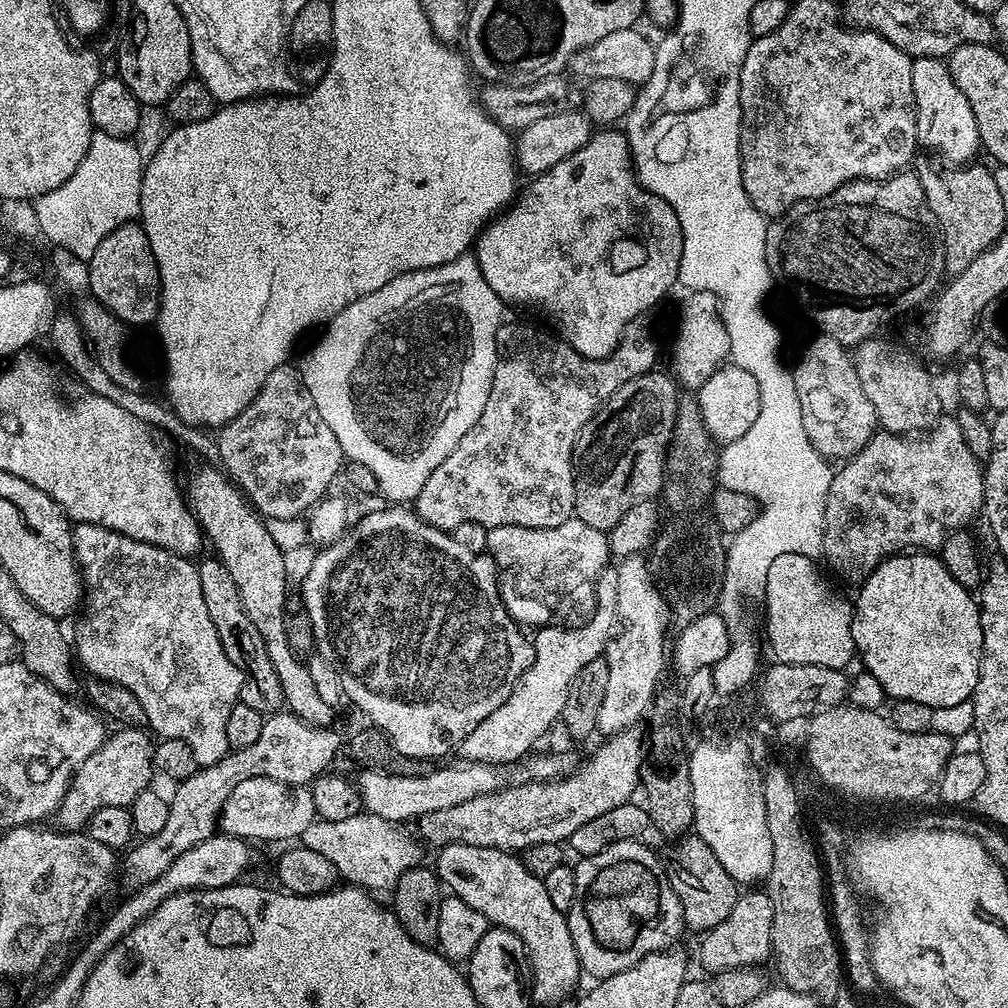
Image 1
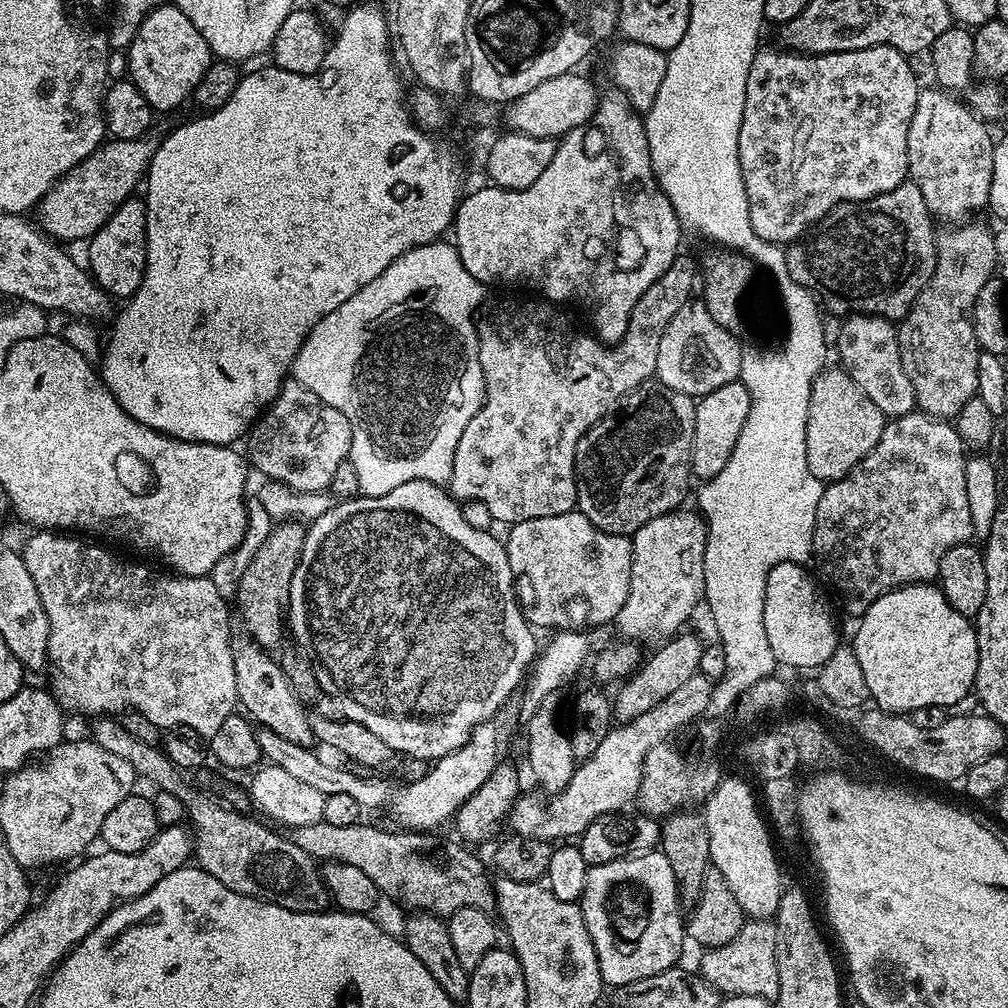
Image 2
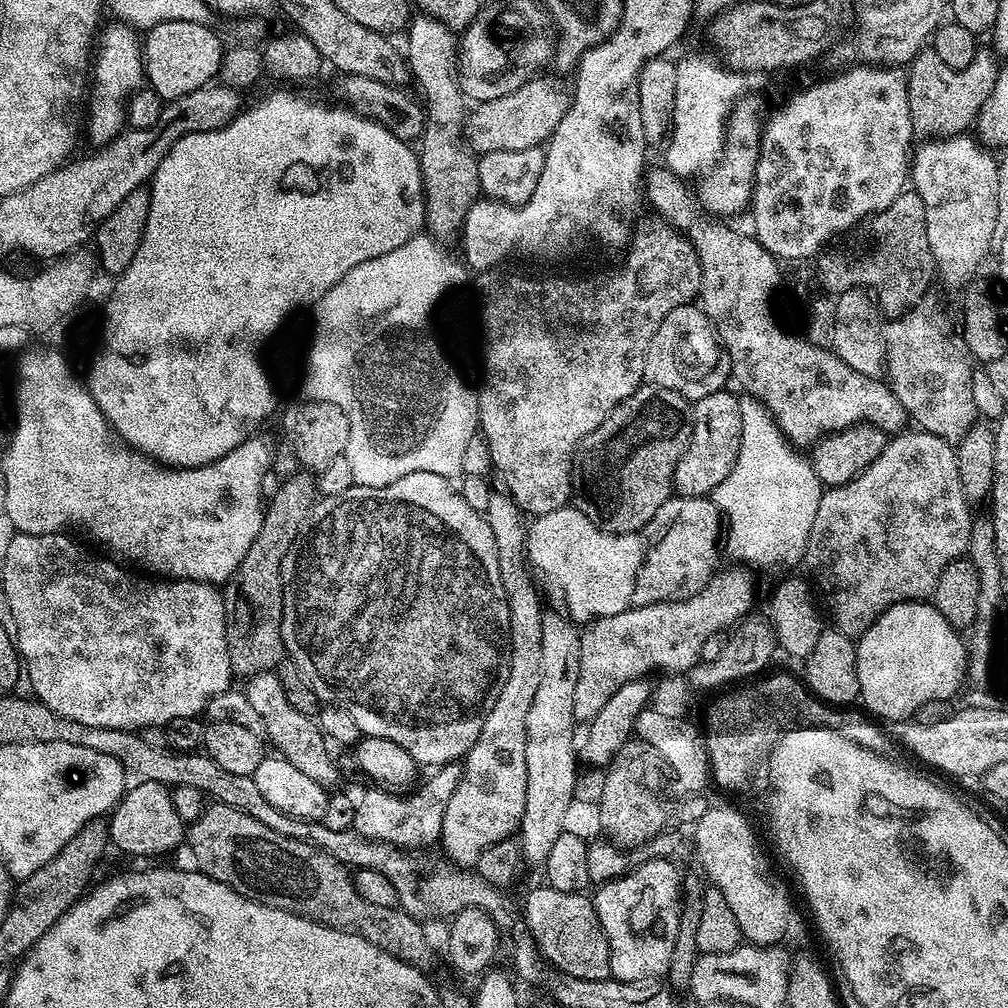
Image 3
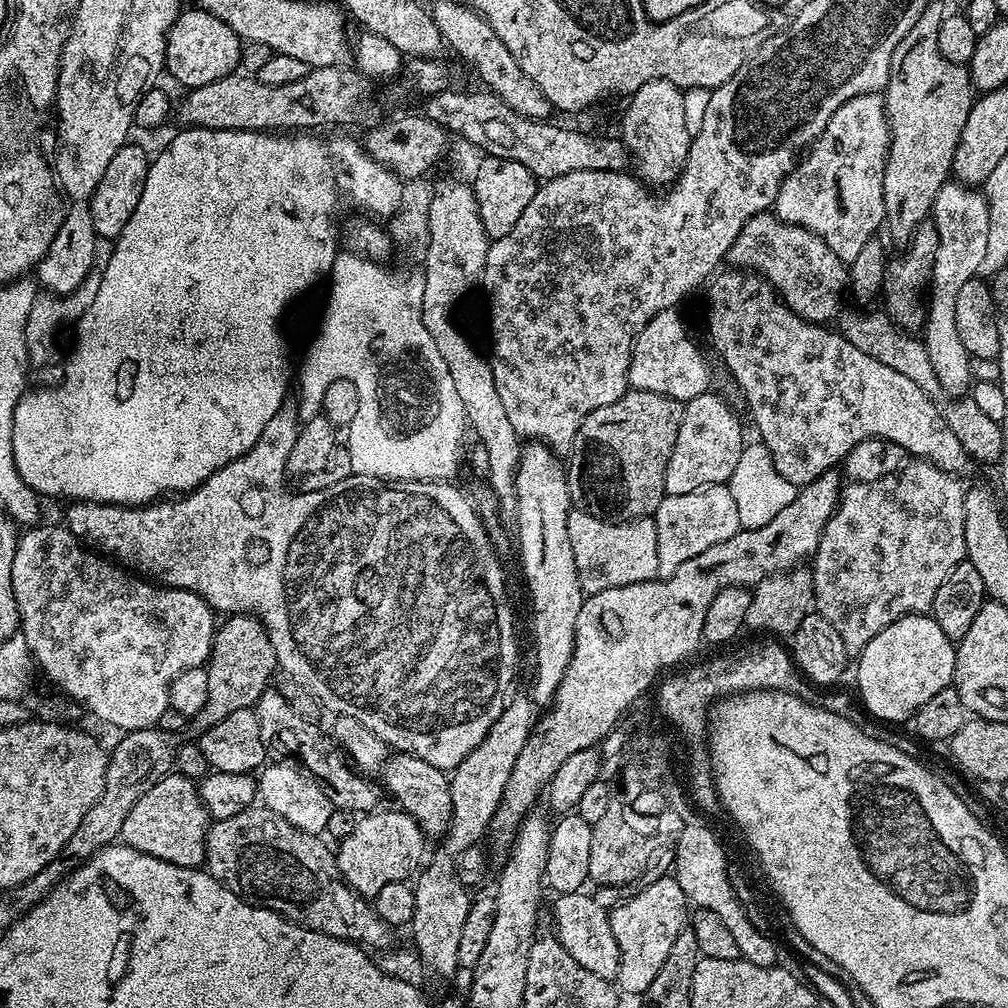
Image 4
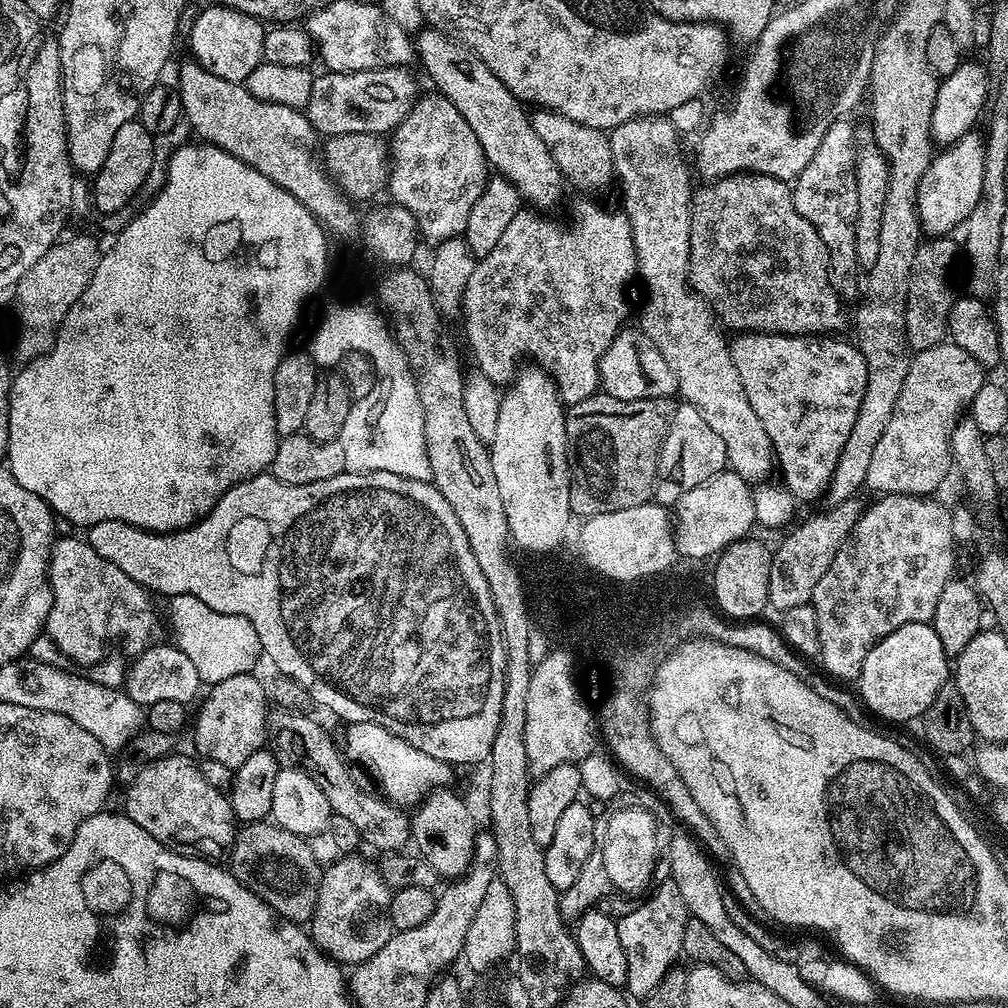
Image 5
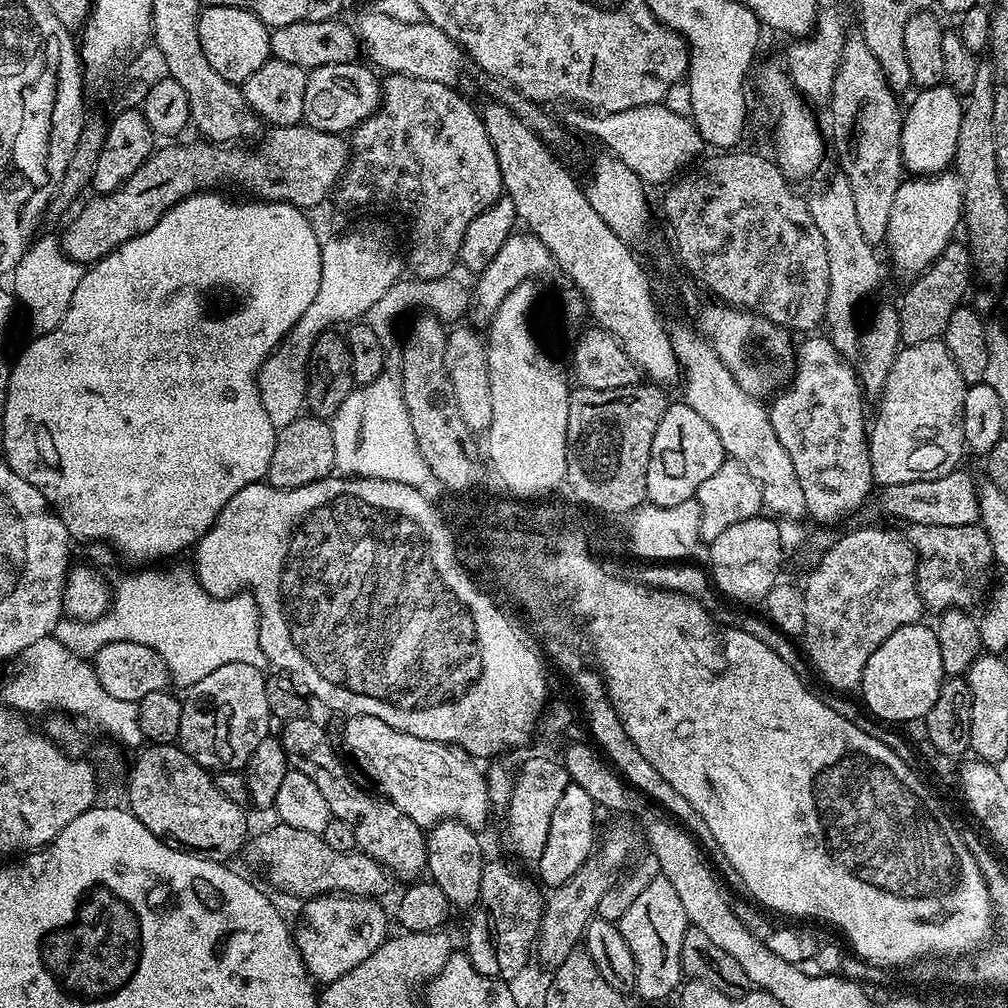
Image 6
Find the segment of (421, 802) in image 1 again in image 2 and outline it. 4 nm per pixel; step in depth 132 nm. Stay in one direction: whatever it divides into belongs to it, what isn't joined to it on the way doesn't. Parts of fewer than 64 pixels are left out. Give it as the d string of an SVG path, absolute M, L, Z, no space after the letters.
M261 727L256 734L258 738L261 757L267 762L278 766L280 769L289 771L294 778L300 779L303 783L308 783L314 790L318 790L324 797L334 794L347 794L354 798L361 809L384 807L389 803L392 796L391 783L385 778L366 778L358 776L344 768L334 766L324 762L312 748L288 742L280 735L274 734L269 728Z

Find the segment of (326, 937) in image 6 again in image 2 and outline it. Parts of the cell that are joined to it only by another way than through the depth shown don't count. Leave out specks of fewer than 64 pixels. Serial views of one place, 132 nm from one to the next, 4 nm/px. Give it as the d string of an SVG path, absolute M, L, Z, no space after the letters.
M495 719L482 722L470 734L470 738L458 750L446 754L429 767L426 778L419 782L403 785L391 797L390 809L399 827L404 830L434 830L438 824L448 821L456 811L467 802L486 782L486 778L502 762L504 751L508 748L508 732Z

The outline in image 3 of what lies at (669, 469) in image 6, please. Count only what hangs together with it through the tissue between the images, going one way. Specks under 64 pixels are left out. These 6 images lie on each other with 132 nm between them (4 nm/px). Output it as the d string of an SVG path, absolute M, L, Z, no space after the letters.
M721 390L695 401L692 409L692 436L688 440L688 449L674 470L673 489L681 496L711 497L718 482L722 482L722 478L726 478L726 474L730 474L736 465L741 438L742 410L737 397L732 397L728 390Z

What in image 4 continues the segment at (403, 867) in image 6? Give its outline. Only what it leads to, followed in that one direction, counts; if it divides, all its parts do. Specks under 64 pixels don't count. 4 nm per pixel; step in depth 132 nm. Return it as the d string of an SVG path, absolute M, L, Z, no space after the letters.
M269 686L260 695L258 702L254 705L254 711L258 718L258 730L262 734L262 746L265 753L272 755L273 752L276 755L273 757L291 758L295 761L324 787L326 798L330 798L333 808L351 812L359 810L367 814L379 805L376 803L380 800L381 789L379 787L376 789L368 781L371 779L367 775L355 771L341 749L325 743L320 734L316 732L316 728L308 727L305 719L294 714L294 706L290 706L290 702L286 702L286 698L282 698L282 694L277 692L275 687Z

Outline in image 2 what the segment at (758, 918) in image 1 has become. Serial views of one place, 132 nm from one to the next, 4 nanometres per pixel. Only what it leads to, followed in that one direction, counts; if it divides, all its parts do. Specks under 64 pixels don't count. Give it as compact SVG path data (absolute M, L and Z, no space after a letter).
M745 919L742 930L726 946L707 949L700 960L699 975L725 997L761 996L775 1001L778 994L778 958L776 957L776 926L772 920Z

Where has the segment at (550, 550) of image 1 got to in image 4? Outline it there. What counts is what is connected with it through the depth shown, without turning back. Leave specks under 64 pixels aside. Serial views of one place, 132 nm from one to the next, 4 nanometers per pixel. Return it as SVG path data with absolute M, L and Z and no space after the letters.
M573 510L568 513L568 534L580 587L585 593L637 584L653 579L658 573L658 534L655 519L609 522Z

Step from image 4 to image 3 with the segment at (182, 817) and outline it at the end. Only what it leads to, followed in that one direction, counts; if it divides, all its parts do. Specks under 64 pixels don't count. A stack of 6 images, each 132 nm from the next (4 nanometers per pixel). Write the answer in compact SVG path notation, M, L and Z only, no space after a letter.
M140 780L129 787L120 803L112 809L108 820L108 838L113 849L121 848L126 855L160 856L172 852L186 840L186 821L174 808L169 785Z

